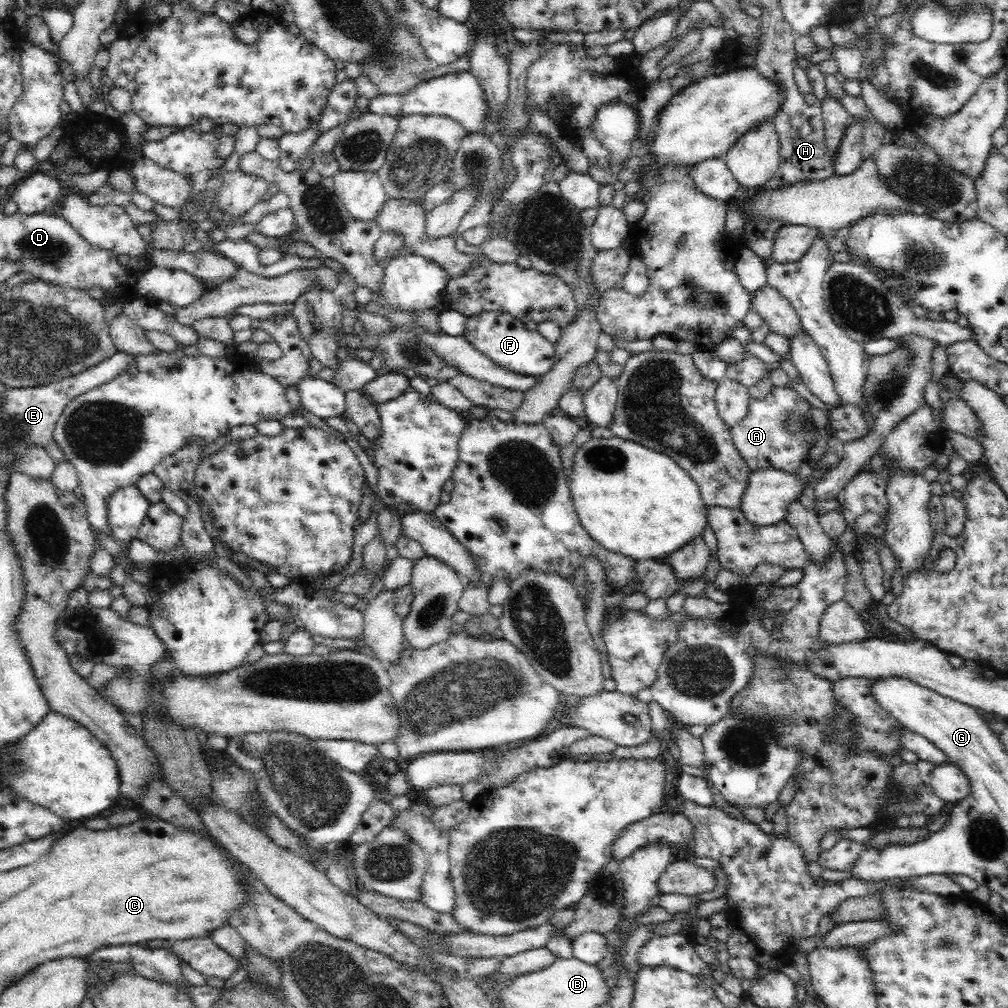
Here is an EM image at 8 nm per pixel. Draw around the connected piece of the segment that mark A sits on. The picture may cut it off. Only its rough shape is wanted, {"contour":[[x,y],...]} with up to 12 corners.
{"contour":[[790,387],[751,398],[730,429],[751,472],[803,467],[810,436],[784,430],[786,412],[810,418]]}

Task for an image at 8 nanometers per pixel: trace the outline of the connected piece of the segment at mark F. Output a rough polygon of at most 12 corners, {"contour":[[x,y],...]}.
{"contour":[[508,313],[469,316],[462,335],[494,364],[540,377],[555,343]]}

